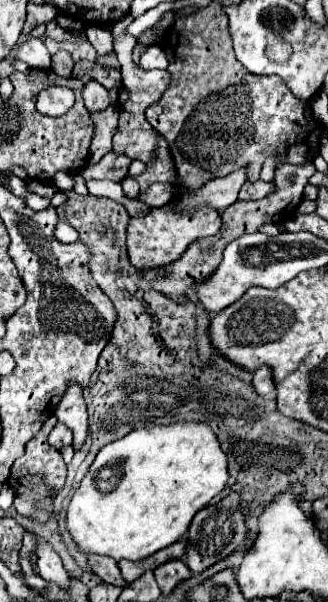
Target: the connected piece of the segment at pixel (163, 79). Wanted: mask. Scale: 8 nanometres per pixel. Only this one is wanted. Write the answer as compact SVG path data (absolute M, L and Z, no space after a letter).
M132 16L120 18L118 22L112 24L112 34L114 34L114 52L120 62L120 72L122 72L122 86L128 90L128 100L118 108L120 112L120 126L114 134L114 152L130 156L132 160L140 160L144 164L154 164L156 162L156 148L158 140L162 138L146 120L146 108L156 104L162 94L166 92L170 84L170 72L168 70L142 70L138 64L130 60L130 48L132 48L132 36L126 32L126 28L132 24Z

